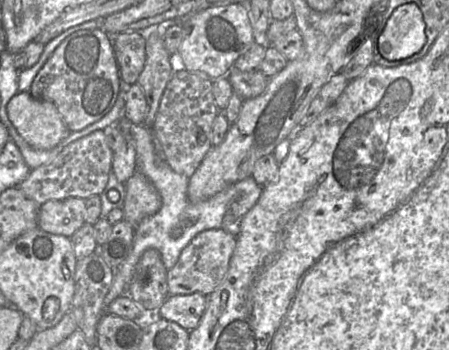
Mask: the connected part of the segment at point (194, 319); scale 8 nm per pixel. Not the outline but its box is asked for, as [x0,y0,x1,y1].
[154,292,207,332]

